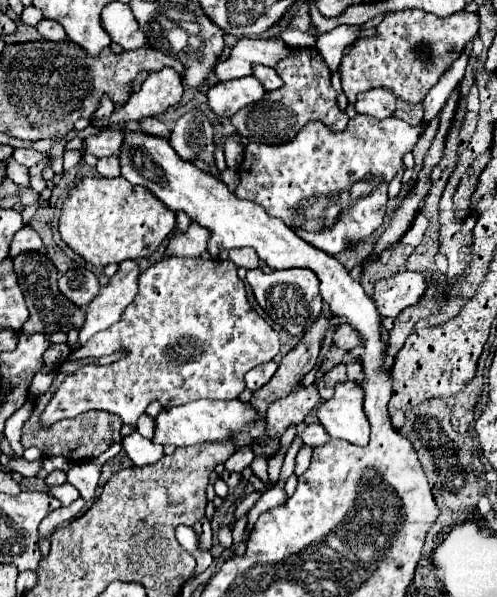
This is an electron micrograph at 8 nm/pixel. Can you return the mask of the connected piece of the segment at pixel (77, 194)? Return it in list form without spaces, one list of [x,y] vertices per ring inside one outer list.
[[[84,178],[80,180],[62,204],[62,216],[58,220],[58,232],[66,246],[70,246],[78,256],[82,256],[92,266],[120,264],[124,260],[136,260],[150,256],[164,238],[174,230],[176,214],[162,206],[158,198],[142,186],[132,186],[126,178]]]

